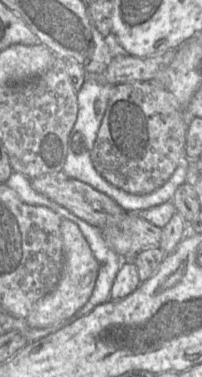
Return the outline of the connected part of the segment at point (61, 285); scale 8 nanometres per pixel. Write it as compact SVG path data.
M62 218L60 231L64 254L61 278L56 288L39 299L25 318L31 328L45 328L72 317L87 303L96 284L99 264L78 225Z

